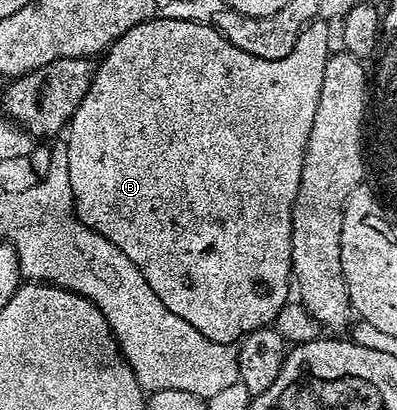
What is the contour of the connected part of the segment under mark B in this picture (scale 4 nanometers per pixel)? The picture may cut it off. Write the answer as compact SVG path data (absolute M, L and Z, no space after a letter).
M150 20L145 22L141 26L129 30L120 40L116 40L107 49L102 59L98 61L100 64L97 64L94 69L89 90L85 94L81 106L77 106L70 125L66 129L65 143L69 154L69 186L73 186L73 202L75 203L75 213L79 215L79 221L85 226L89 226L89 230L93 230L109 242L113 242L113 246L117 246L117 250L121 250L121 254L125 254L125 258L129 258L129 262L133 262L133 266L137 266L137 270L141 270L145 282L149 282L153 294L157 294L157 298L161 298L164 306L169 310L173 310L173 314L177 314L177 318L185 318L185 322L189 322L189 326L193 326L193 330L197 330L202 336L213 342L235 344L242 340L244 336L248 336L250 332L255 332L258 328L268 327L284 304L288 303L287 291L292 291L293 288L293 277L291 275L291 203L297 198L297 186L301 182L301 166L305 162L309 130L313 130L313 114L317 114L317 98L321 98L321 82L325 78L325 66L327 65L327 59L333 55L331 28L327 24L330 23L312 22L308 24L305 31L297 38L297 46L293 46L293 50L289 54L285 54L285 58L266 60L237 50L222 36L217 28L207 22L198 20Z

